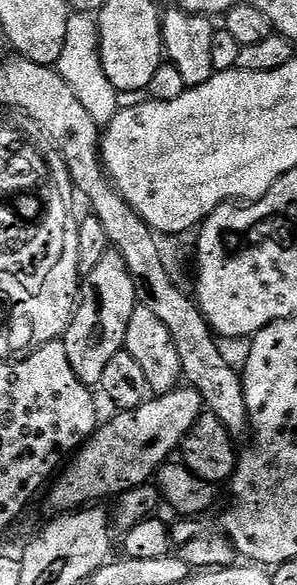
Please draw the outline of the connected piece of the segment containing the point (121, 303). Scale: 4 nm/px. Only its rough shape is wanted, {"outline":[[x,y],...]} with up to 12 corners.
{"outline":[[108,250],[82,277],[65,333],[81,383],[124,351],[135,283]]}

